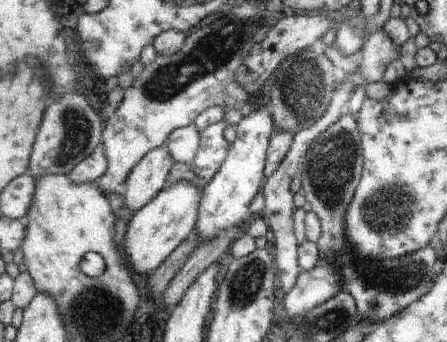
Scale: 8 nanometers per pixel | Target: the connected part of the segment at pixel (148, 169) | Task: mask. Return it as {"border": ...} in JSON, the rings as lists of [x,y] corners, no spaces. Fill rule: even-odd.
{"border":[[[163,146],[151,150],[130,171],[122,188],[126,206],[130,212],[138,212],[166,186],[175,160]]]}

